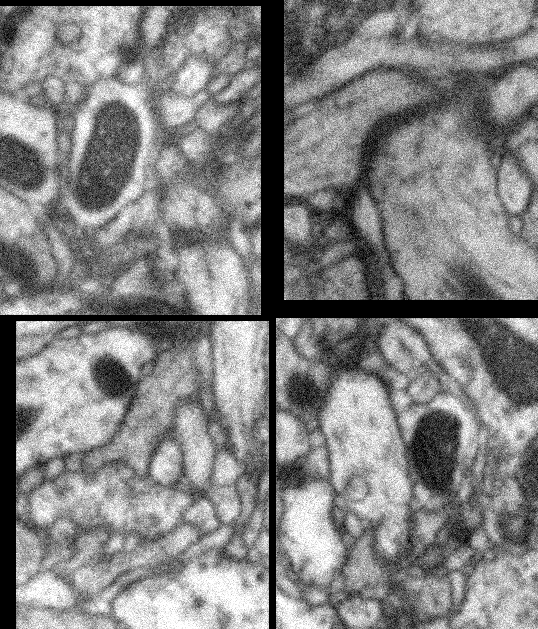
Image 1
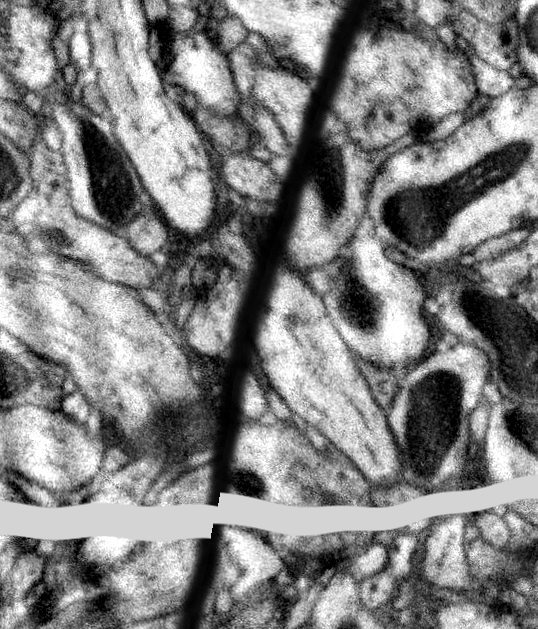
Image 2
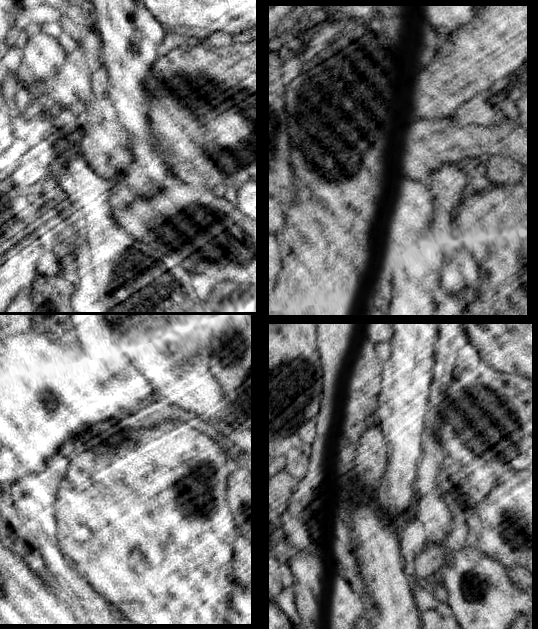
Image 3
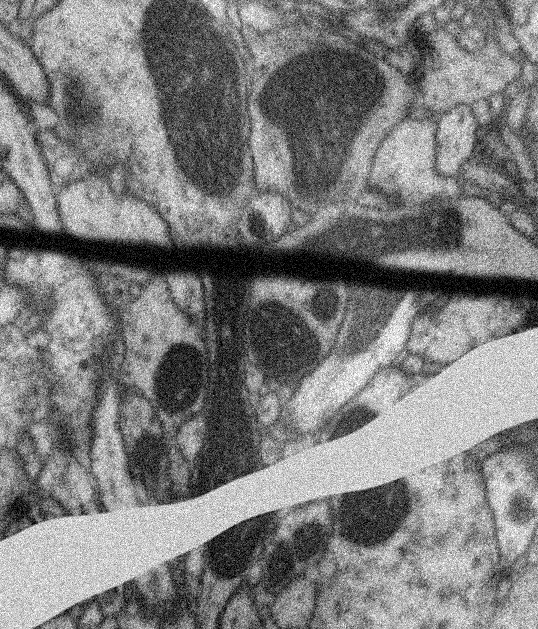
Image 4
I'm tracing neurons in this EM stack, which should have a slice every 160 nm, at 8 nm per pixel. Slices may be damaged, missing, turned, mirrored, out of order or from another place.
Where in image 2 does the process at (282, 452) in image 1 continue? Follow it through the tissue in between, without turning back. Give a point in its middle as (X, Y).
(244, 173)

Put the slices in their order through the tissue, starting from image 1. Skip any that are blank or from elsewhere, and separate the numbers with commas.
1, 2, 3, 4

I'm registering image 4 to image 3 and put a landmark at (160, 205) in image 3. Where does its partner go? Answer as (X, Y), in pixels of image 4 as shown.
(360, 227)

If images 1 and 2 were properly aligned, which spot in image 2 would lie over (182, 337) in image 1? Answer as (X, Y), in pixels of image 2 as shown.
(337, 259)

